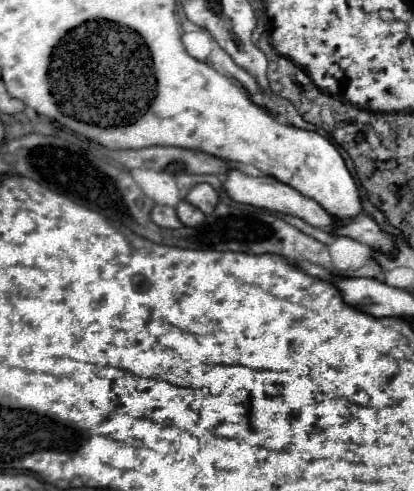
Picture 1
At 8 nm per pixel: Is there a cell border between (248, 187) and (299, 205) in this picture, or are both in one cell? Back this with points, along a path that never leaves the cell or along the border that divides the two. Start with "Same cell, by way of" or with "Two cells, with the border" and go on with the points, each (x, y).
Same cell, by way of (274, 192)

